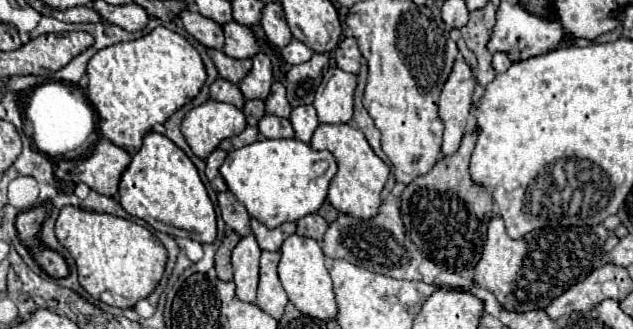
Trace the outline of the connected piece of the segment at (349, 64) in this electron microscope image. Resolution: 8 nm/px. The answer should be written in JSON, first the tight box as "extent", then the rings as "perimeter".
{"extent":[335,36,361,74],"perimeter":[[[347,36],[339,42],[337,50],[335,50],[335,62],[341,70],[351,72],[351,74],[359,74],[359,60],[361,60],[361,52],[357,48],[357,42],[353,36]]]}

